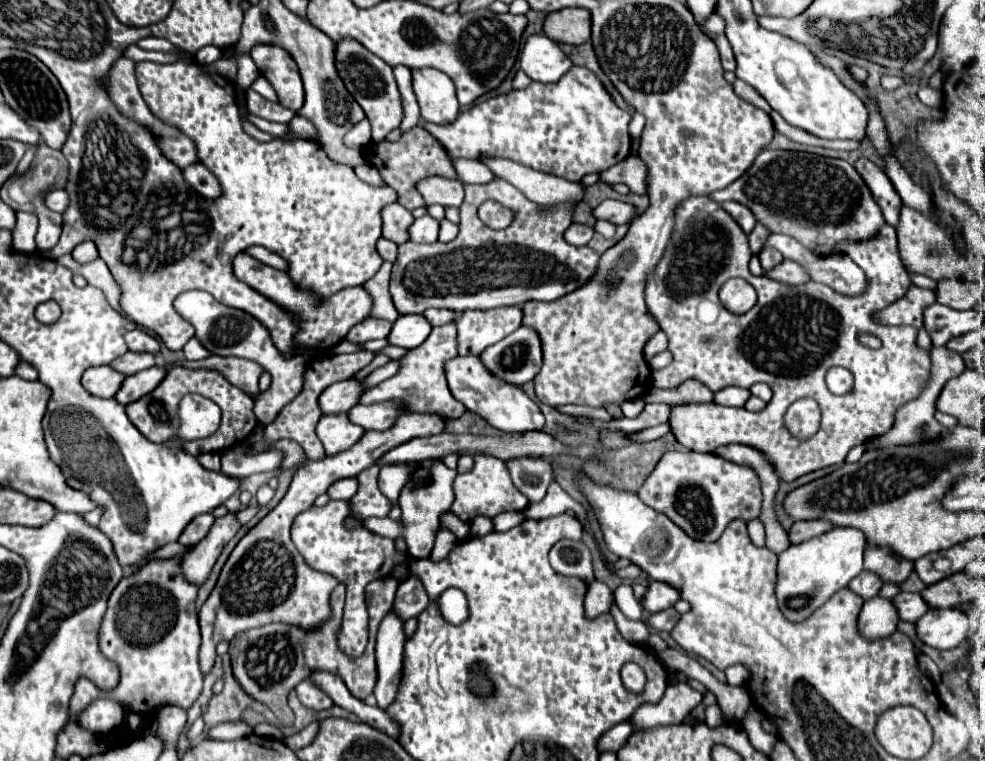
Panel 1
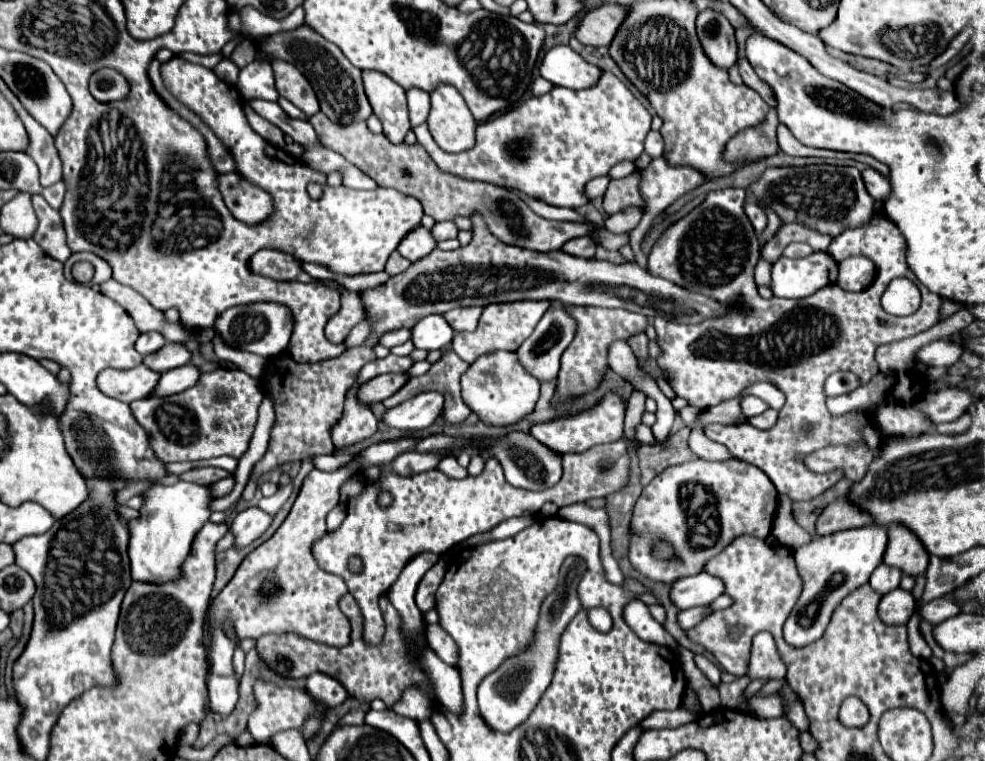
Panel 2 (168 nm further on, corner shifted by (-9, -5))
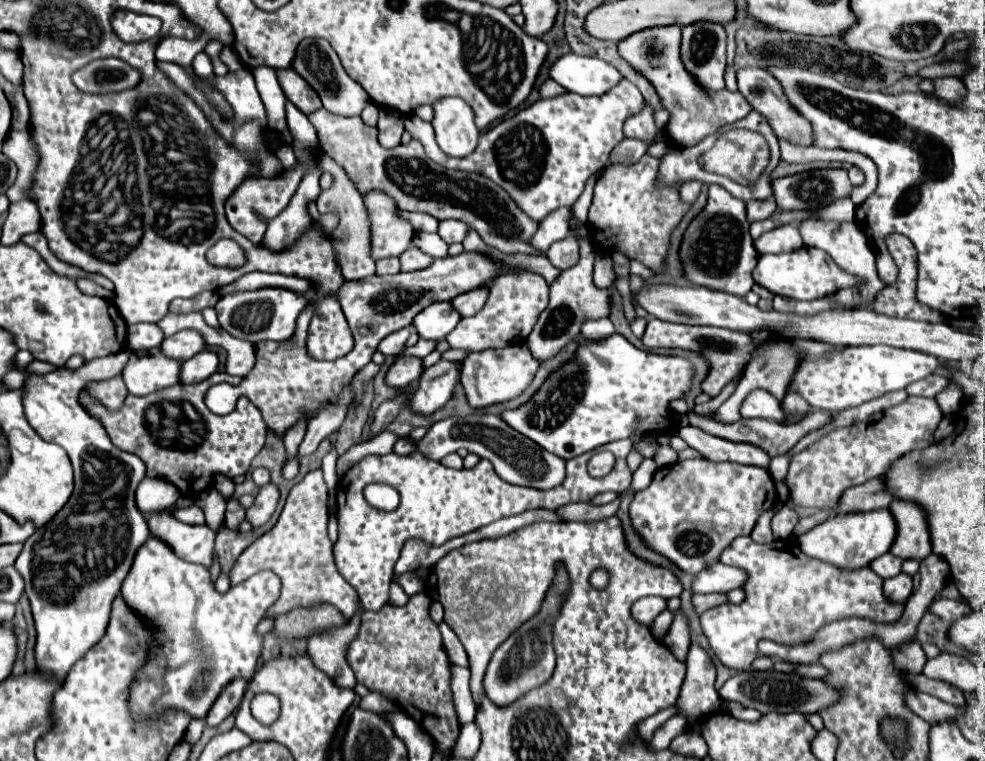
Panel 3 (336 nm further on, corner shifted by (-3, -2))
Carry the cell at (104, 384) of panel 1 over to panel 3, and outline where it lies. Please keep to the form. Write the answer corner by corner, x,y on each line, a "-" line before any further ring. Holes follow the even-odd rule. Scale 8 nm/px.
159,349
137,351
123,369
123,379
131,395
147,395
179,381
181,361
163,357

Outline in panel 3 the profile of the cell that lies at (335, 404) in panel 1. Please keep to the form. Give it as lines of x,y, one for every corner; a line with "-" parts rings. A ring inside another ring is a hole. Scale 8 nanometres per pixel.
401,357
401,361
395,361
387,375
385,375
385,383
393,389
401,389
401,387
407,387
409,383
417,381
423,373
423,367
421,367
421,359
417,357

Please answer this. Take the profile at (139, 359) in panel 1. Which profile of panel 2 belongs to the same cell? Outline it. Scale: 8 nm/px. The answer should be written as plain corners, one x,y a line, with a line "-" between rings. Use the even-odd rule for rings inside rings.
169,342
165,344
159,352
147,354
145,356
145,364
155,370
155,372
167,372
171,368
179,368
189,364
193,352
185,346
185,344
177,344
177,342

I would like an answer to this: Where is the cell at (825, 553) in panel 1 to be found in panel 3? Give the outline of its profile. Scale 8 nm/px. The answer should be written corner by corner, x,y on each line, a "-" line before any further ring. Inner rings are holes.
889,509
869,511
869,513
849,513
849,515
835,515
823,521
821,525
813,527
809,533
801,535
797,539
799,549
813,559
819,559
823,563
829,563
837,569
863,569
879,555
887,553
891,543
895,539
895,521

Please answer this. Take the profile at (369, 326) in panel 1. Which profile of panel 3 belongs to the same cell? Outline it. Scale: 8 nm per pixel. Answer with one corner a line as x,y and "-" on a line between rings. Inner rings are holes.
399,329
397,333
391,333
389,337
385,337
385,341
381,341
379,351
385,357
397,357
403,351
403,345
405,345
407,337
409,337
409,329

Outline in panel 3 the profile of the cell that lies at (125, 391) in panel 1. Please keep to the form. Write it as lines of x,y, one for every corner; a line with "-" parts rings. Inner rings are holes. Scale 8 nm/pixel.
201,351
195,357
183,361
181,365
181,373
179,373
179,383
187,385
187,383
199,383
205,377
213,375
217,371
219,359
215,353
211,351

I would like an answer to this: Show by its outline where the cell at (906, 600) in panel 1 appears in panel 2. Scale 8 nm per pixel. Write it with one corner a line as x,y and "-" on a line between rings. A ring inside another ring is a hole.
937,598
937,600
929,602
929,604
925,604
919,612
921,612
923,620
931,622
933,626
937,626
939,622
943,622
947,618
957,616
961,612
961,608
951,598

